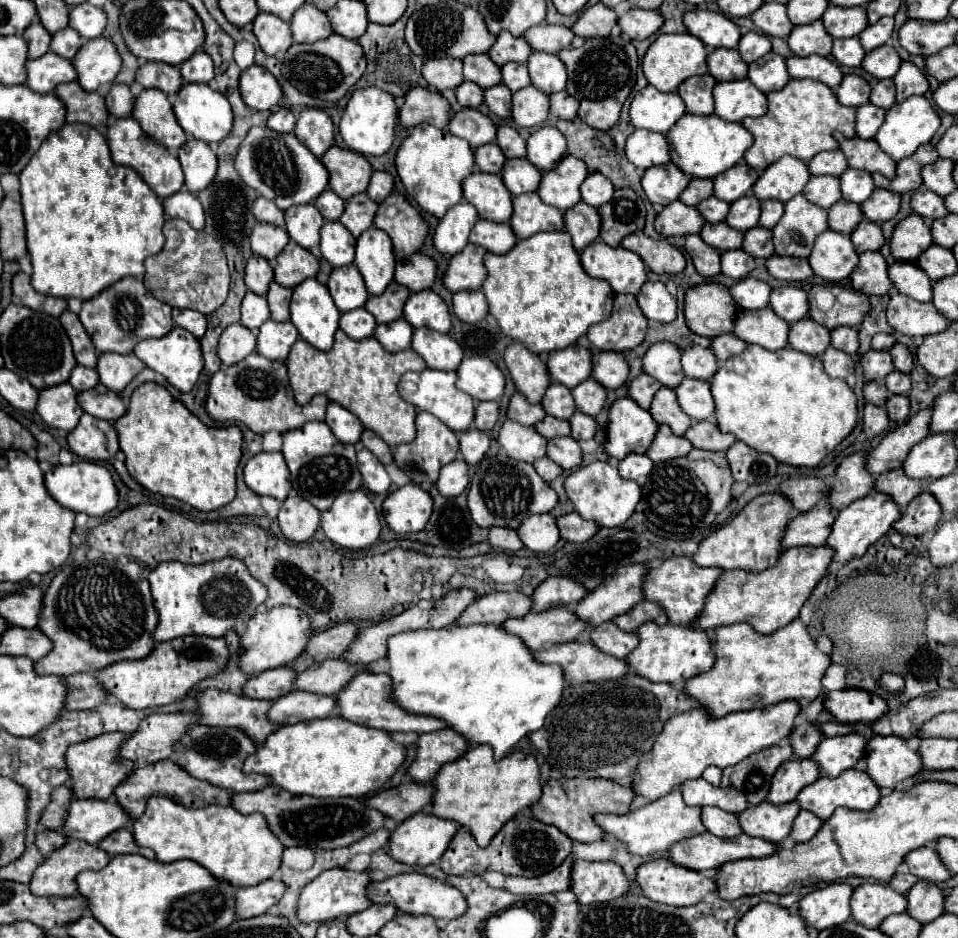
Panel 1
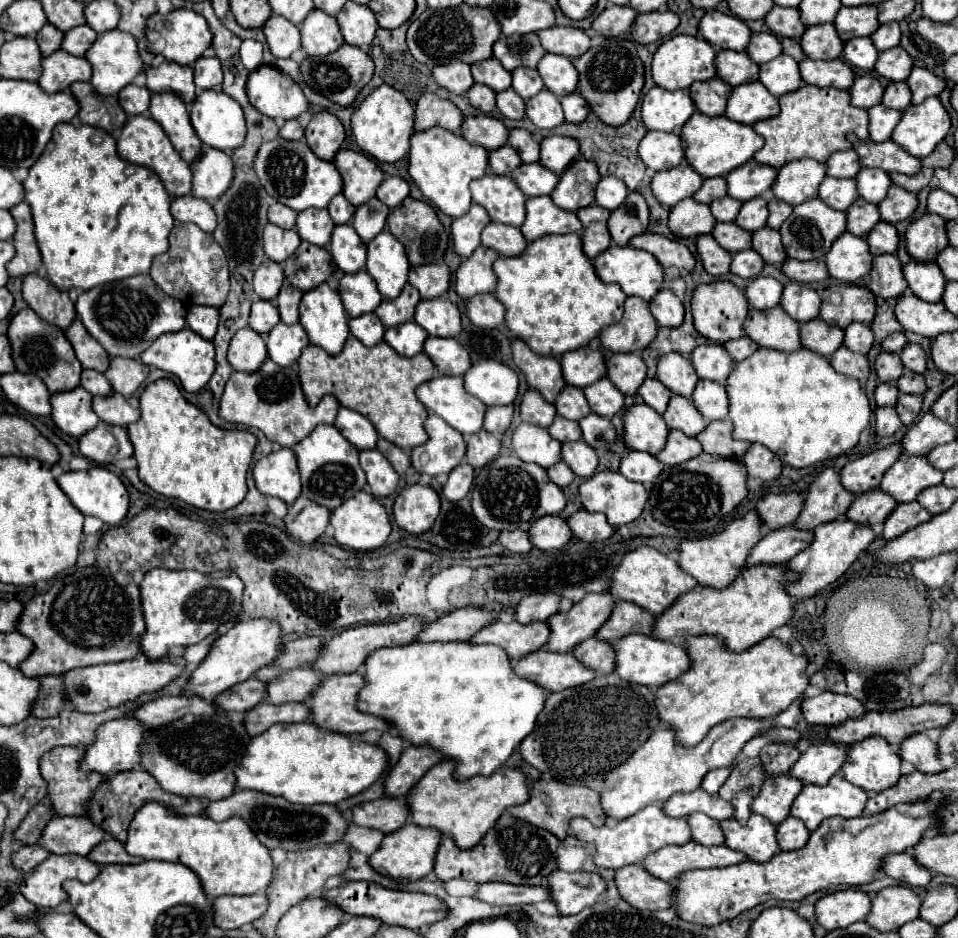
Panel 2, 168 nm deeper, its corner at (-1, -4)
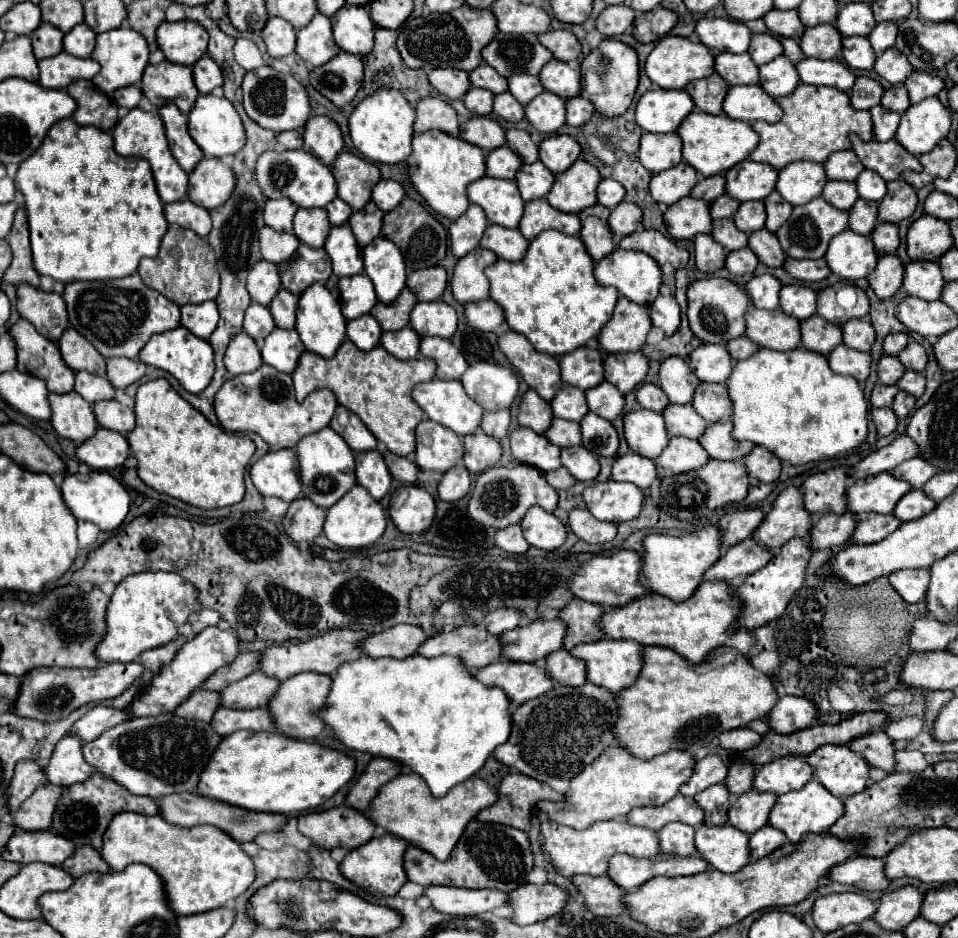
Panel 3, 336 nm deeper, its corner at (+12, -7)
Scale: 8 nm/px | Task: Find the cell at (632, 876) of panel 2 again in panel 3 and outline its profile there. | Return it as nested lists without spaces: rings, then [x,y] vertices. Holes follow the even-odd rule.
[[[577,875],[577,877],[571,877],[571,881],[577,887],[577,891],[583,895],[583,905],[587,907],[587,911],[595,913],[597,917],[621,915],[625,911],[623,907],[625,891],[613,885],[609,877]]]

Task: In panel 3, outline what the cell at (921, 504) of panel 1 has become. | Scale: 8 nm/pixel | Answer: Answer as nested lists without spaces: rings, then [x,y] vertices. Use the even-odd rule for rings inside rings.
[[[871,513],[867,517],[861,517],[853,531],[853,541],[855,543],[877,543],[885,539],[889,533],[893,533],[901,525],[899,519],[891,515],[879,515]]]

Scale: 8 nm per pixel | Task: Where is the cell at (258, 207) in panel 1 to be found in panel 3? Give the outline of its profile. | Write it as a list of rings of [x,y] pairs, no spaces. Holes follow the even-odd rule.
[[[281,197],[279,201],[267,201],[265,205],[265,223],[277,231],[293,231],[293,217],[297,213],[297,205]]]

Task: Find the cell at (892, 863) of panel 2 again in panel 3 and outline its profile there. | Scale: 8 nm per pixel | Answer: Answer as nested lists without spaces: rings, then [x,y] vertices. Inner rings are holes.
[[[859,855],[835,865],[829,871],[829,879],[843,885],[853,885],[861,891],[883,891],[889,885],[889,879],[883,873],[883,861]]]

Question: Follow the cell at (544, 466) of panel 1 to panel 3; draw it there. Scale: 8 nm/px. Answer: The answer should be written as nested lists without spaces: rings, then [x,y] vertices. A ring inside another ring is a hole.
[[[561,467],[561,469],[557,469],[557,471],[549,471],[549,473],[545,473],[545,477],[547,477],[549,485],[551,485],[553,489],[557,489],[557,491],[569,489],[569,487],[573,487],[573,485],[577,483],[577,479],[571,477],[571,473],[569,473],[565,467]]]

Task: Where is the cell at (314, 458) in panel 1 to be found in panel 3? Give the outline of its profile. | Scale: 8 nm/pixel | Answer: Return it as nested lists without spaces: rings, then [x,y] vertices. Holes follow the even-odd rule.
[[[323,427],[321,431],[303,437],[297,445],[297,457],[301,465],[303,495],[325,509],[335,505],[357,483],[353,451],[351,447],[347,447],[345,439],[339,433],[335,433],[331,427]]]

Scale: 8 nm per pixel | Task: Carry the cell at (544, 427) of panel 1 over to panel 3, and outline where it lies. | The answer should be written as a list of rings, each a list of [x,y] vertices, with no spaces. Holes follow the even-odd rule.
[[[555,419],[551,429],[545,433],[547,439],[559,447],[573,447],[581,445],[581,433],[579,433],[579,423],[571,423],[565,419]]]

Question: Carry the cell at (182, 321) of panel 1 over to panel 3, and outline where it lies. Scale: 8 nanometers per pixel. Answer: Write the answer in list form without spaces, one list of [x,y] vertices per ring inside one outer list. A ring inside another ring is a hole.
[[[215,301],[201,305],[183,305],[181,307],[181,325],[201,339],[209,339],[219,321],[219,311]]]

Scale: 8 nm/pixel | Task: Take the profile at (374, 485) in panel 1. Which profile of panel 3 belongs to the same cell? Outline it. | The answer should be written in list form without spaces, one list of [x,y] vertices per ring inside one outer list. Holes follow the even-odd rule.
[[[363,451],[355,455],[357,461],[357,483],[363,485],[375,499],[383,499],[391,489],[391,473],[383,461],[383,455],[373,451]]]

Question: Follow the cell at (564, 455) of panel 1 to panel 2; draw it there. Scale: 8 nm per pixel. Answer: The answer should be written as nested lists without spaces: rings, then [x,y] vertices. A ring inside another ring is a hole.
[[[584,440],[564,442],[560,456],[562,456],[562,462],[566,462],[570,470],[580,478],[590,478],[598,466],[598,458],[594,450]]]

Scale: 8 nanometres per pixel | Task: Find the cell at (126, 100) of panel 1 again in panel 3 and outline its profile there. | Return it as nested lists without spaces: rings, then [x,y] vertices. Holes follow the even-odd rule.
[[[137,85],[123,87],[123,89],[119,89],[119,91],[113,93],[113,101],[115,101],[119,107],[123,107],[123,109],[135,109],[141,97],[143,97],[143,93],[141,93],[141,89],[139,89]]]

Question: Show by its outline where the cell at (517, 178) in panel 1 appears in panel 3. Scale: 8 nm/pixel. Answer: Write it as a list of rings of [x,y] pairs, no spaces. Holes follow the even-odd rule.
[[[537,161],[531,165],[523,165],[517,171],[515,181],[519,185],[521,197],[525,201],[533,201],[533,199],[545,197],[551,191],[551,187],[555,183],[555,175],[541,161]]]

